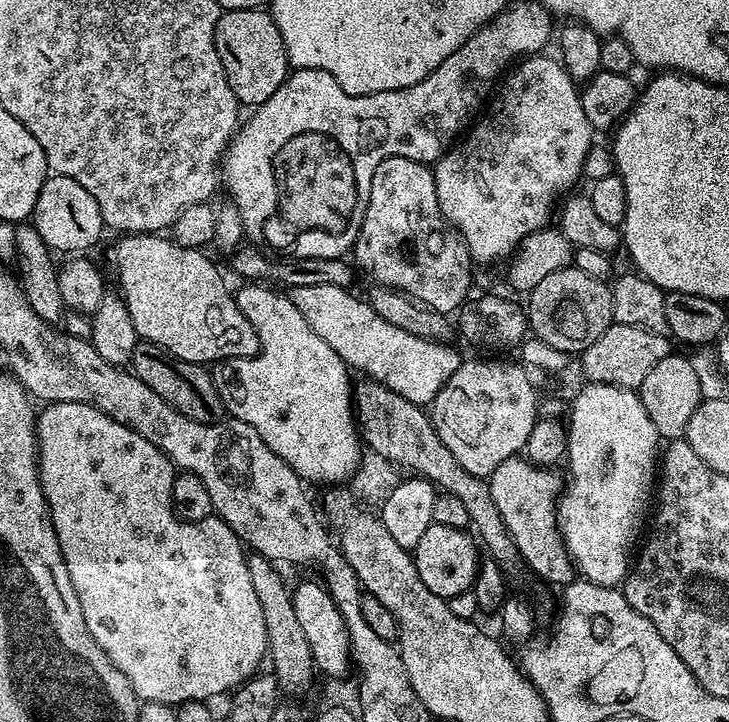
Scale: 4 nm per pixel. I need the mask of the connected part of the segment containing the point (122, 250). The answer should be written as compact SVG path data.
M124 234L117 240L120 241L108 252L108 260L120 279L118 292L128 307L134 330L140 340L149 340L170 356L205 366L254 356L260 351L258 334L246 314L238 310L233 289L228 289L215 262L210 257L203 256L205 253L201 249L182 246L164 234Z

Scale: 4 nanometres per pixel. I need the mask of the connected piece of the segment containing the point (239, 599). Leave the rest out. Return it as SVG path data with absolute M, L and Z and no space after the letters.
M82 402L49 403L45 408L48 409L45 412L41 411L36 418L40 485L48 503L52 525L58 534L58 546L62 550L70 582L74 584L74 590L78 594L78 606L82 608L86 630L90 630L90 638L94 638L94 642L102 646L106 658L110 658L110 662L114 662L114 666L118 666L118 670L126 676L130 686L136 691L136 699L141 702L179 706L187 700L208 702L211 701L211 696L220 696L223 692L231 693L260 668L258 667L260 663L265 663L268 652L266 623L263 621L258 597L254 594L253 583L250 582L246 548L240 537L215 514L193 524L176 517L176 512L172 508L172 483L176 477L174 465L168 461L166 454L162 454L162 450L158 450L158 446L154 446L154 442L146 442L142 434L122 426L114 418L102 414L102 410Z

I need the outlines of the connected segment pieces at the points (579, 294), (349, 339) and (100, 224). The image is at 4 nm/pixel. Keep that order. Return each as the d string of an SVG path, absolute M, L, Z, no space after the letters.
M575 266L554 270L534 290L527 293L528 327L535 339L569 354L581 354L606 333L614 321L612 316L612 289L605 281L582 274Z
M298 286L291 289L294 306L310 322L310 330L342 358L349 369L356 368L369 380L385 384L394 394L402 394L410 402L431 405L448 379L462 363L448 342L436 338L406 334L398 326L390 326L369 304L367 299L355 296L355 291L338 286Z
M49 175L36 199L36 208L30 217L31 223L42 234L42 242L53 253L84 254L100 240L100 235L106 232L106 225L98 202L90 198L90 190L78 186L74 178L69 176Z

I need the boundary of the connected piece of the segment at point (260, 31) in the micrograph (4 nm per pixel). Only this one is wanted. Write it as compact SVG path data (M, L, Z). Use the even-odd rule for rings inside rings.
M259 8L221 11L214 42L218 58L222 58L222 70L226 70L230 90L234 90L241 105L264 104L266 98L270 98L270 94L274 94L274 90L278 90L288 77L290 65L286 46L282 42L282 34L278 34L278 26L272 21L271 11Z

